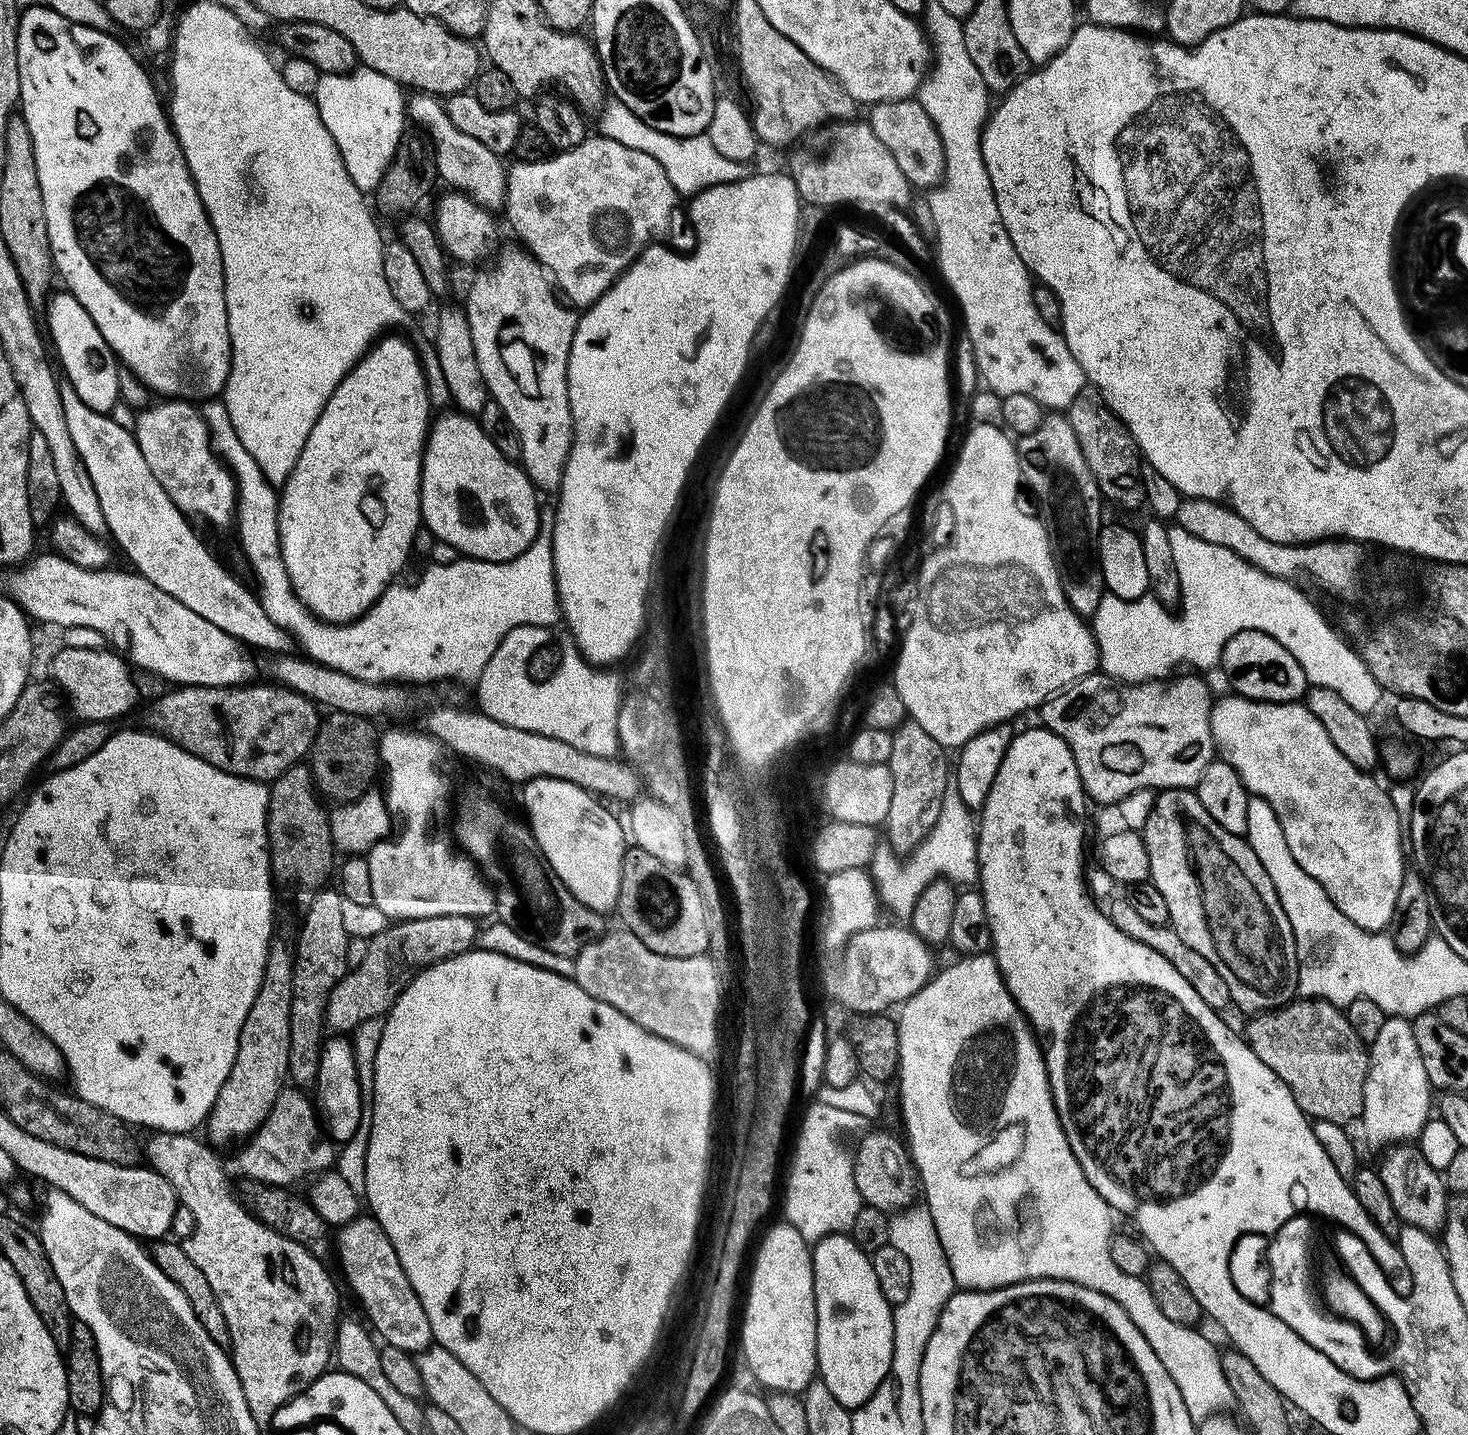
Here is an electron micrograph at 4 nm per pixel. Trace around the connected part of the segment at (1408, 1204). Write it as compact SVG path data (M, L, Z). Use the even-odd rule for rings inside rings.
M1401 1142L1389 1145L1385 1150L1378 1171L1401 1223L1433 1234L1443 1231L1450 1207L1450 1194L1439 1169L1426 1162L1417 1145Z

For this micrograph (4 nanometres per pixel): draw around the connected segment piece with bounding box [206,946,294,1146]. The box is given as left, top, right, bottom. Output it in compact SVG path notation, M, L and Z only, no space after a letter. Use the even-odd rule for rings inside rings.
M269 947L262 986L254 998L254 1006L250 1006L250 1014L246 1014L246 1022L242 1022L234 1066L226 1082L222 1082L222 1090L218 1090L218 1098L208 1113L207 1139L216 1146L221 1146L235 1136L247 1138L256 1132L282 1091L280 1083L288 1076L288 1059L292 1053L290 1014L294 956L289 949L287 952L284 948L276 947Z

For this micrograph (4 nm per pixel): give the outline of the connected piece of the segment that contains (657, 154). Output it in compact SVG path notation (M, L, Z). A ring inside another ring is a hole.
M619 102L607 103L598 113L595 131L601 136L610 138L614 142L622 142L622 146L630 146L630 150L642 150L642 154L650 154L655 158L658 166L666 170L666 178L674 186L674 190L685 198L691 198L698 192L704 192L707 188L713 188L719 184L733 184L744 180L750 175L748 164L734 162L734 158L726 158L710 142L707 134L703 136L675 136L674 134L662 134L662 130L654 130L634 110L630 110L625 104Z

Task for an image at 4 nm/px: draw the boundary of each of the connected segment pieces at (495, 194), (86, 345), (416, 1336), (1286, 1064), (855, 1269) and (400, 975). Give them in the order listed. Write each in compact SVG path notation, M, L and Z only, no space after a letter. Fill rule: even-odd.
M419 90L413 91L411 95L406 100L406 116L411 123L413 120L428 131L426 136L435 152L439 179L445 180L449 189L463 192L465 196L472 197L486 209L503 209L504 192L508 189L505 161L496 153L486 150L482 142L470 138L470 134L462 134L462 130L458 130L458 126L450 122L441 97Z
M67 290L58 292L49 299L46 313L48 312L48 332L52 335L50 344L52 348L56 347L56 356L64 367L63 375L70 380L78 398L90 410L111 413L111 408L120 396L121 365L110 350L106 338L102 338L98 326L94 326L94 318L86 314L82 302L78 302L78 298L74 298Z
M357 1216L335 1233L334 1241L338 1267L344 1271L344 1280L352 1287L353 1294L360 1299L375 1335L384 1344L413 1354L429 1347L434 1340L430 1318L426 1318L426 1310L422 1310L422 1302L418 1302L418 1294L410 1278L406 1278L406 1270L402 1270L402 1262L398 1262L398 1254L394 1254L394 1246L390 1246L390 1238L386 1238L375 1216Z
M1294 1001L1253 1015L1244 1030L1245 1039L1259 1060L1286 1082L1305 1116L1351 1125L1363 1112L1363 1084L1369 1065L1365 1043L1347 1015L1329 1001Z
M833 1234L815 1241L812 1248L814 1294L816 1295L816 1367L823 1380L841 1406L855 1410L862 1407L875 1394L887 1377L894 1354L893 1305L886 1302L878 1278L874 1275L871 1255L863 1252L851 1235Z
M423 914L417 918L417 920L404 920L401 924L393 923L387 931L382 934L378 934L377 936L373 936L371 940L368 941L369 950L367 951L366 958L363 959L362 964L357 968L353 968L344 973L344 976L336 983L334 986L334 990L330 994L330 998L328 999L328 1011L326 1013L326 1024L327 1027L332 1027L331 1031L336 1034L348 1034L351 1033L354 1029L357 1028L362 1022L366 1022L370 1018L374 1018L375 1016L383 1017L385 1013L391 1009L392 1005L396 1002L396 997L400 995L404 990L404 986L406 983L406 975L404 976L404 971L407 968L412 968L411 970L419 970L427 965L436 963L437 960L447 960L450 956L457 956L458 954L462 954L463 952L471 952L473 951L474 945L478 940L478 927L476 928L477 921L473 919L471 916L463 916L462 914L446 914L445 916L431 916L429 914Z

